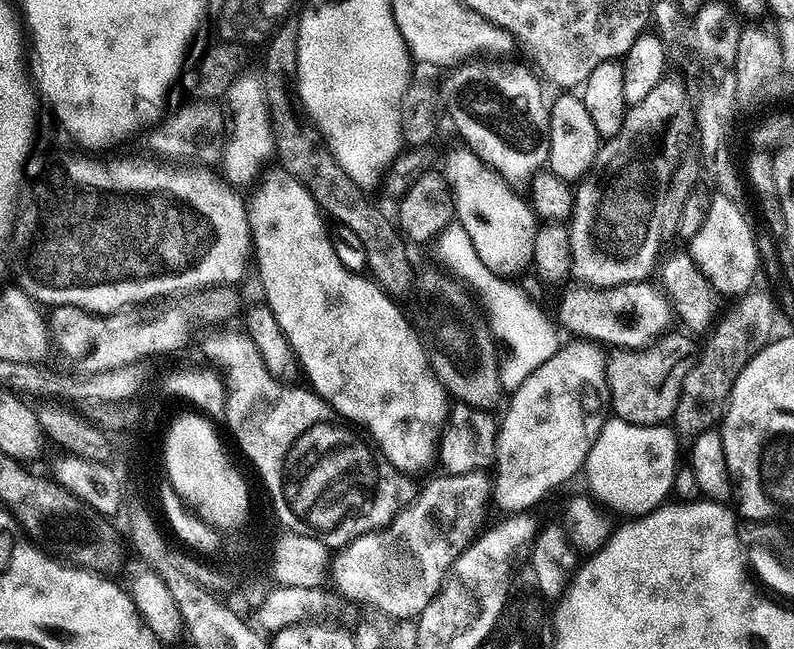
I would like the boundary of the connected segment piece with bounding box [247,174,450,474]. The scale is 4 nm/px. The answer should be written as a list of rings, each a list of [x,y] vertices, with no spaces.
[[[279,174],[280,176],[272,176],[269,178],[268,181],[265,182],[264,185],[261,186],[260,189],[257,190],[256,194],[252,198],[250,198],[250,203],[247,205],[248,209],[248,225],[250,226],[250,230],[252,231],[252,243],[254,245],[254,264],[255,267],[260,267],[260,280],[262,283],[264,283],[264,296],[263,299],[266,301],[267,306],[270,310],[274,310],[274,318],[278,318],[278,326],[282,326],[282,334],[286,334],[286,342],[289,344],[289,346],[292,347],[292,354],[295,360],[295,363],[298,365],[298,368],[301,368],[302,371],[304,371],[304,376],[306,379],[307,387],[311,388],[313,392],[316,393],[317,396],[320,397],[321,400],[324,400],[327,402],[329,409],[337,417],[343,418],[345,421],[351,422],[353,425],[359,426],[367,435],[370,437],[371,443],[375,445],[375,447],[378,449],[381,456],[384,457],[385,460],[388,460],[391,464],[391,467],[395,469],[397,472],[403,472],[405,474],[413,474],[412,472],[420,472],[423,470],[424,467],[427,466],[428,463],[435,461],[438,456],[438,445],[440,442],[440,433],[443,432],[445,423],[448,419],[448,414],[450,411],[450,399],[448,400],[448,396],[446,393],[445,385],[441,384],[440,377],[436,375],[435,372],[432,370],[432,365],[428,362],[428,354],[424,350],[424,342],[423,339],[418,335],[417,329],[414,327],[412,329],[412,324],[410,321],[407,320],[406,317],[404,317],[404,312],[402,309],[399,308],[398,305],[395,304],[393,297],[389,295],[389,293],[385,292],[383,288],[380,287],[379,284],[376,283],[375,280],[371,278],[367,278],[365,275],[357,274],[354,272],[351,272],[342,264],[341,259],[338,258],[337,254],[335,253],[335,246],[333,244],[333,237],[328,234],[328,228],[326,225],[324,225],[324,220],[326,221],[325,213],[320,211],[320,207],[314,202],[314,198],[308,193],[306,190],[306,186],[302,186],[293,176],[287,175],[287,174]]]

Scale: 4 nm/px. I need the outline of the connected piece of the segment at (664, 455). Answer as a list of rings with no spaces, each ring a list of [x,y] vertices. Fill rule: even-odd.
[[[613,416],[605,419],[584,467],[586,476],[588,472],[589,493],[613,513],[620,512],[628,518],[639,518],[655,511],[667,501],[666,496],[670,496],[675,487],[676,470],[680,466],[677,437],[677,431],[668,424],[634,424]]]

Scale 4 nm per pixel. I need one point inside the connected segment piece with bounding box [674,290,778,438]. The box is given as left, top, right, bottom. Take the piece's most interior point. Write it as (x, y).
(749, 324)

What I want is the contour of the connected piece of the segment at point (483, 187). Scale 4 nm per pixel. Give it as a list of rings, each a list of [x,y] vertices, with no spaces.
[[[467,146],[452,148],[442,156],[442,175],[451,193],[454,220],[470,234],[478,258],[491,272],[501,276],[520,271],[532,264],[534,234],[538,227],[527,199],[503,180],[487,162]]]

